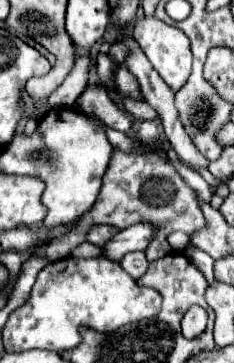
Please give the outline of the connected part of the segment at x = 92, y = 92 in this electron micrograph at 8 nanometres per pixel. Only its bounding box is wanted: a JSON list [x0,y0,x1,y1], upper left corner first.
[76,84,132,134]

